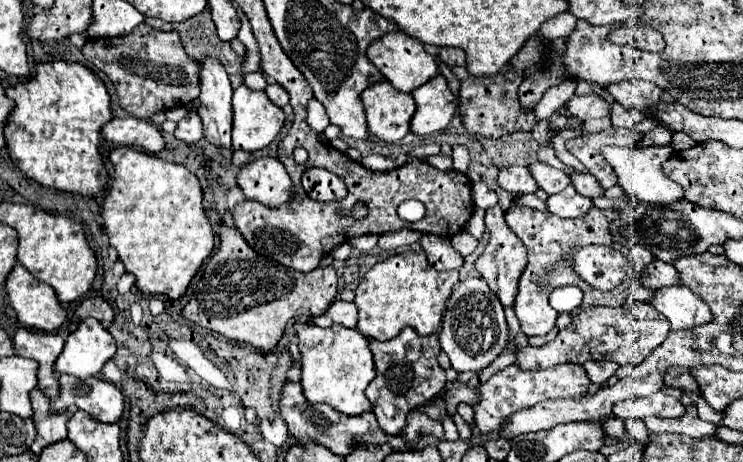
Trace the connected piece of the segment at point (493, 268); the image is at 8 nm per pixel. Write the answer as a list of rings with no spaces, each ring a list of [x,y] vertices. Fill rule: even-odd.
[[[499,204],[487,208],[485,224],[487,224],[487,230],[489,230],[489,242],[487,242],[483,254],[477,258],[475,268],[481,274],[481,278],[485,278],[489,288],[499,296],[501,304],[503,306],[513,306],[517,284],[519,284],[519,276],[521,276],[523,268],[527,266],[527,252],[523,250],[523,244],[519,244],[517,236],[507,228],[507,224],[503,224],[503,216],[505,214],[503,214]]]

